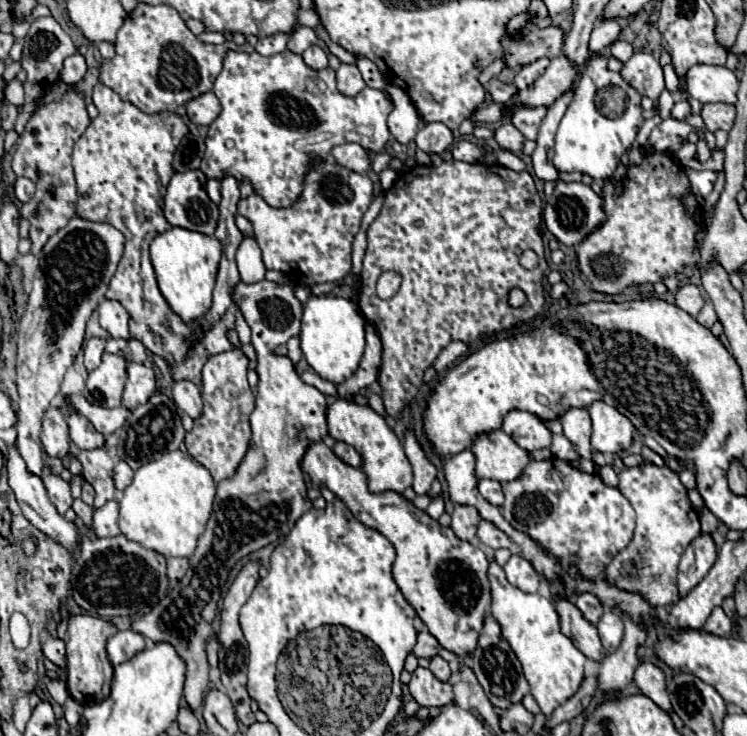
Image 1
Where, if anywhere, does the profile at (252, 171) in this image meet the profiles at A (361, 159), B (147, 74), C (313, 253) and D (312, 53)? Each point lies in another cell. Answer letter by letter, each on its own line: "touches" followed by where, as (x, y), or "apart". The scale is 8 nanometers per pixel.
A: touches (352, 142)
B: touches (222, 67)
C: touches (298, 194)
D: touches (310, 66)

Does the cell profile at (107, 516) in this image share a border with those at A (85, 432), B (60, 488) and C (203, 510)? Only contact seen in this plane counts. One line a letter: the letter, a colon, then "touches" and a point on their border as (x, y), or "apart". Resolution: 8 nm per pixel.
A: apart
B: apart
C: touches (118, 515)

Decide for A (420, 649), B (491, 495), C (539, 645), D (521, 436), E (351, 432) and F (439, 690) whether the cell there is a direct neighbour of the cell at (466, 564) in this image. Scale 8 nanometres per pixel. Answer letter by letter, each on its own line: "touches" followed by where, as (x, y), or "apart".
A: touches (434, 637)
B: apart
C: touches (490, 585)
D: apart
E: touches (372, 491)
F: apart

